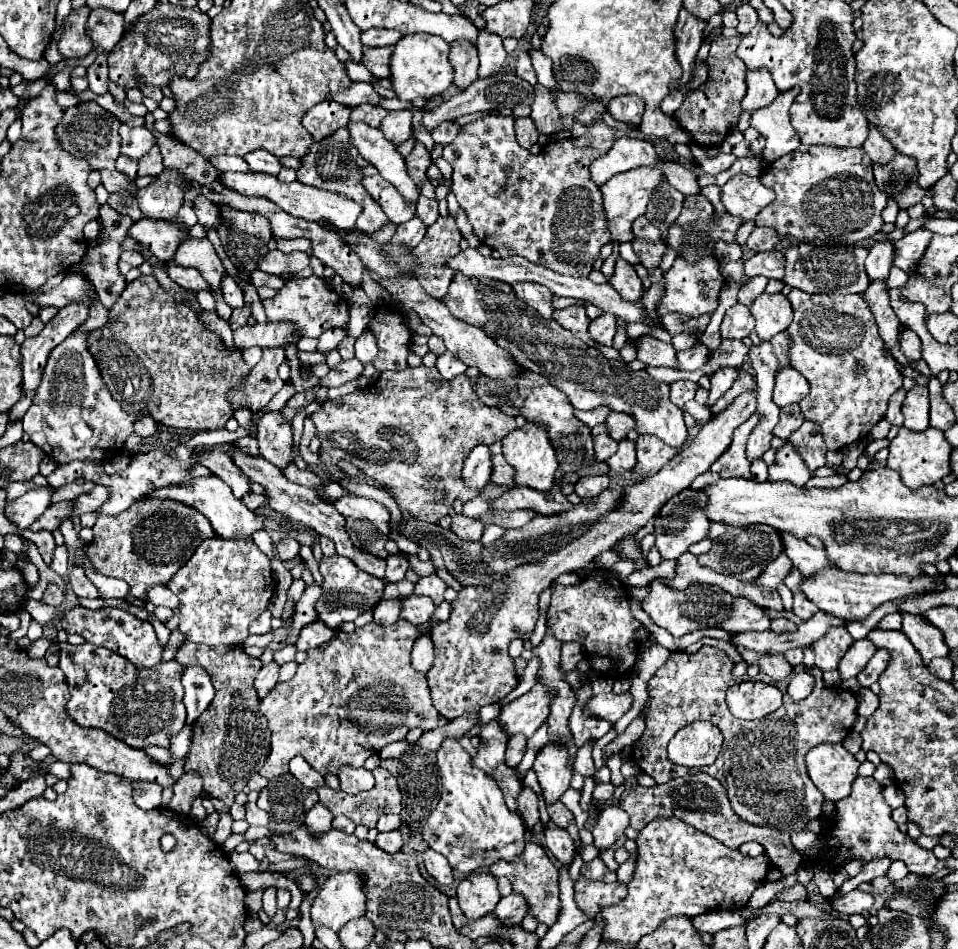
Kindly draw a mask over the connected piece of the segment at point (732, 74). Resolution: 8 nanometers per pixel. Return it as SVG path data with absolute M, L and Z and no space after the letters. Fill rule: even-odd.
M722 34L712 38L712 48L708 56L708 66L710 66L710 82L704 84L698 92L690 92L680 110L676 110L674 118L680 128L684 128L692 138L702 144L702 146L720 146L724 138L730 132L730 124L736 124L742 108L740 100L744 98L746 90L746 66L744 62L736 56L736 48L740 44L740 36L736 38L724 38Z

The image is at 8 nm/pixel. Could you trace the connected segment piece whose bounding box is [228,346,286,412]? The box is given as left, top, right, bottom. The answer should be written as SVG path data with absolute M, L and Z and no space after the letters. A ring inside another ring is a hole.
M264 348L262 352L262 360L244 378L244 386L232 388L228 392L228 400L234 404L234 408L250 406L252 412L258 412L284 386L284 382L278 376L278 366L286 360L284 348Z

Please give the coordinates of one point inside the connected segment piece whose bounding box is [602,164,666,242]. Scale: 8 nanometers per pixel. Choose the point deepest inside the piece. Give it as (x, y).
(626, 196)

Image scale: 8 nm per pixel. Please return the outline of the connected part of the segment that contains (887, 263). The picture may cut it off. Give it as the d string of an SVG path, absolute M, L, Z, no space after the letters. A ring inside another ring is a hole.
M876 242L870 248L870 254L866 258L866 272L870 276L870 280L876 278L888 278L888 272L892 268L892 250L894 242Z

